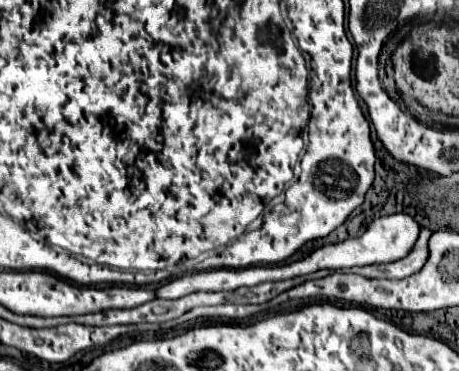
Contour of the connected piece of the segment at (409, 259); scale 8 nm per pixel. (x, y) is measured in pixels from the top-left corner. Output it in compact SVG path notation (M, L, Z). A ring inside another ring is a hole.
M421 227L421 233L419 233L419 239L415 241L415 247L409 251L407 257L399 259L399 261L393 261L393 263L387 263L387 265L367 265L367 267L353 267L349 269L351 273L357 273L357 275L365 275L369 279L379 279L379 277L385 277L385 279L405 279L413 273L417 273L425 261L427 261L427 241L431 237L431 229L427 227Z

